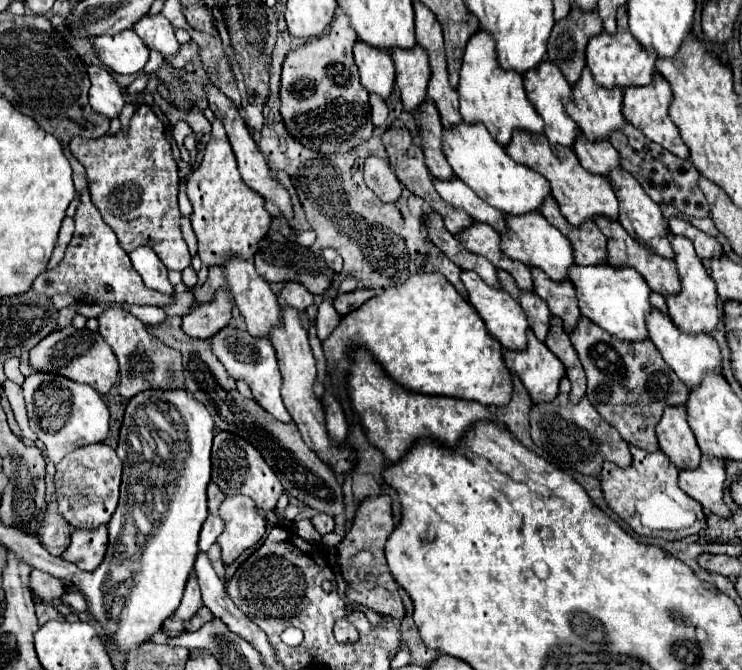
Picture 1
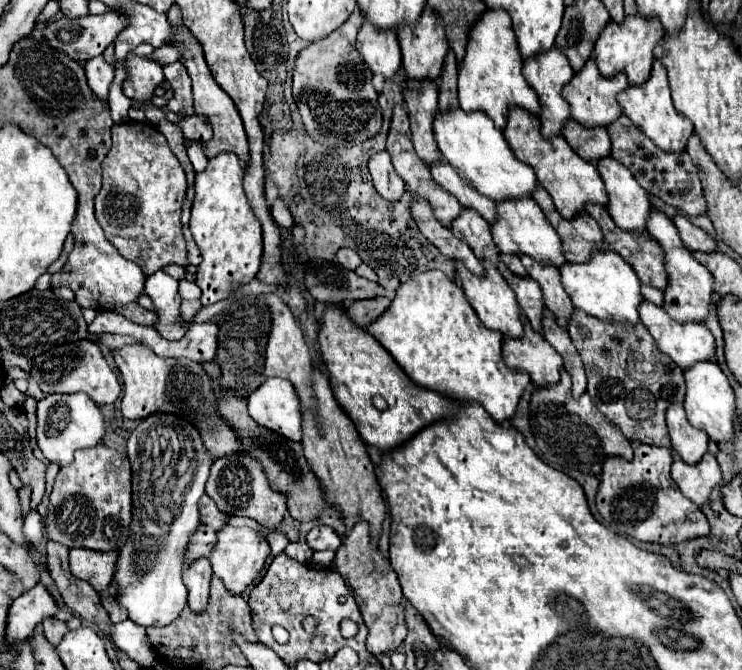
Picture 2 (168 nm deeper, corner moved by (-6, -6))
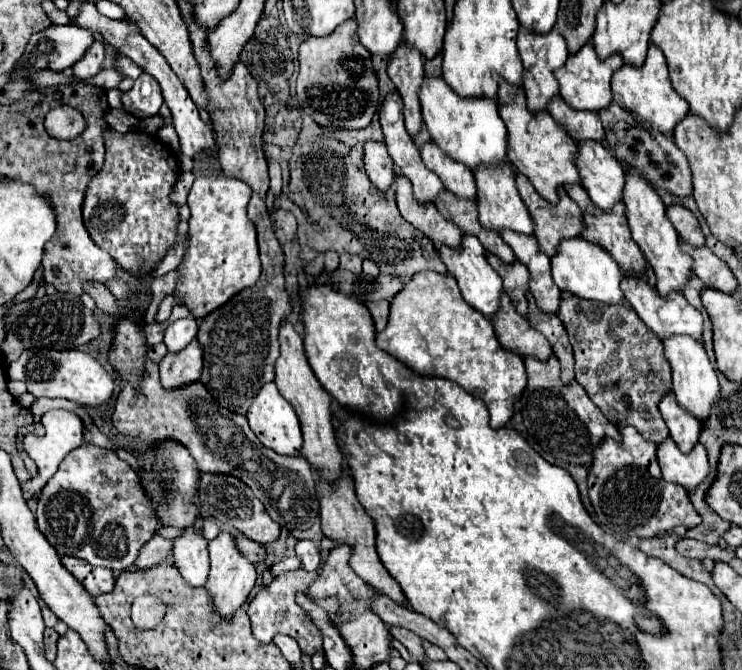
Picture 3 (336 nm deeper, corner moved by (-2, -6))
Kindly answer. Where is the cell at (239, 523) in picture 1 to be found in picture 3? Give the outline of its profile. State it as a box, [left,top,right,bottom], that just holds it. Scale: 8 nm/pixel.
[205,532,257,620]

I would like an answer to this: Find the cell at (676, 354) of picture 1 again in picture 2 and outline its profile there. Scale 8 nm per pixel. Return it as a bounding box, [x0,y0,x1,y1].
[639,300,715,370]

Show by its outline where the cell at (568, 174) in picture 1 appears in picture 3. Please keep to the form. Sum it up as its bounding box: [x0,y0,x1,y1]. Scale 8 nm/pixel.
[497,82,579,202]

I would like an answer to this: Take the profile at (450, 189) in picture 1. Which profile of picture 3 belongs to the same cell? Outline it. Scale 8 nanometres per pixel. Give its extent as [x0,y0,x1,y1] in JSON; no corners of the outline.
[421,142,477,200]

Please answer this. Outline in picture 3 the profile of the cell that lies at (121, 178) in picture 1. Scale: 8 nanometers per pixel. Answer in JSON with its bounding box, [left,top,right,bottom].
[83,128,179,276]

